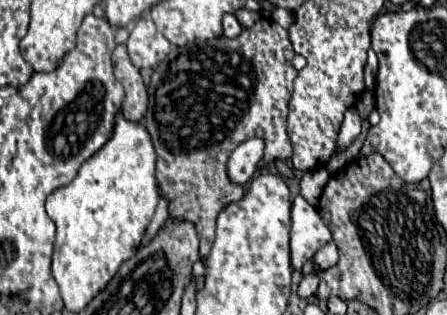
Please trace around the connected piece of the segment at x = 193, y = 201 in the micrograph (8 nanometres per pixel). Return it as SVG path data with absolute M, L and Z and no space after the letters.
M258 19L254 23L254 27L244 29L236 39L226 39L226 37L216 37L210 41L192 41L184 47L172 47L172 51L168 53L168 57L164 61L160 61L152 73L152 83L148 87L148 95L150 95L150 103L148 103L148 111L144 115L144 125L152 137L156 155L158 155L158 163L156 163L156 179L158 179L158 187L164 199L168 199L168 213L172 219L176 221L190 221L196 225L198 237L202 241L206 241L210 237L210 247L214 241L214 231L216 231L216 215L230 203L240 201L242 189L240 185L234 185L228 179L228 157L230 153L238 147L236 143L226 143L228 141L228 133L246 133L246 137L262 137L266 141L266 151L274 151L274 159L282 159L286 161L292 155L292 145L288 143L288 135L286 135L286 115L288 115L288 101L292 97L292 87L294 87L294 77L296 77L296 69L292 67L292 59L294 59L294 49L292 43L288 39L288 31L282 29L276 21L272 19Z

